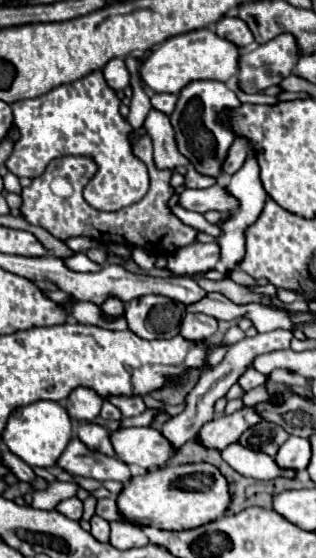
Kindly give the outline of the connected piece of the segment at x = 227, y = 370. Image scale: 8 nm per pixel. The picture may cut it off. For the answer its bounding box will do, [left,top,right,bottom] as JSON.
[162,330,292,446]

